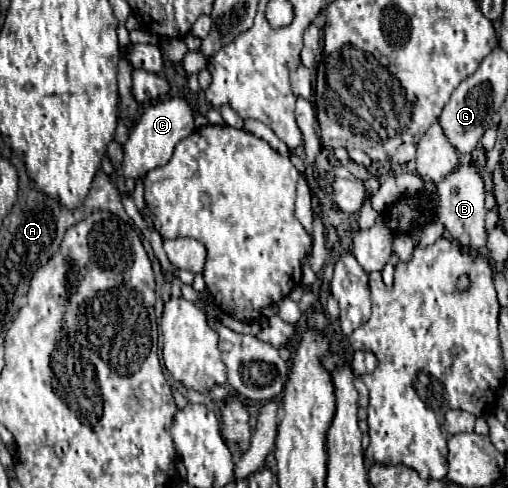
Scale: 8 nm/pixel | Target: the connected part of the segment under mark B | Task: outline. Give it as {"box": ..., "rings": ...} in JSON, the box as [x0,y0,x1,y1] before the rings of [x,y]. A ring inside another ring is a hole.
{"box":[437,159,485,249],"rings":[[[471,159],[469,163],[459,165],[455,171],[451,171],[439,185],[437,185],[437,195],[439,195],[439,203],[437,203],[437,211],[439,217],[445,225],[445,229],[449,231],[449,235],[459,241],[461,247],[465,249],[483,249],[485,247],[485,183],[483,183],[483,175],[481,169],[477,165],[475,159]]]}

